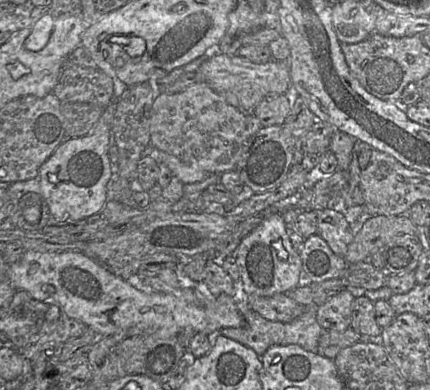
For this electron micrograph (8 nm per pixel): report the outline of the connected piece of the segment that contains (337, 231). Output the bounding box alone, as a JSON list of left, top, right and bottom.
[314,207,354,257]

